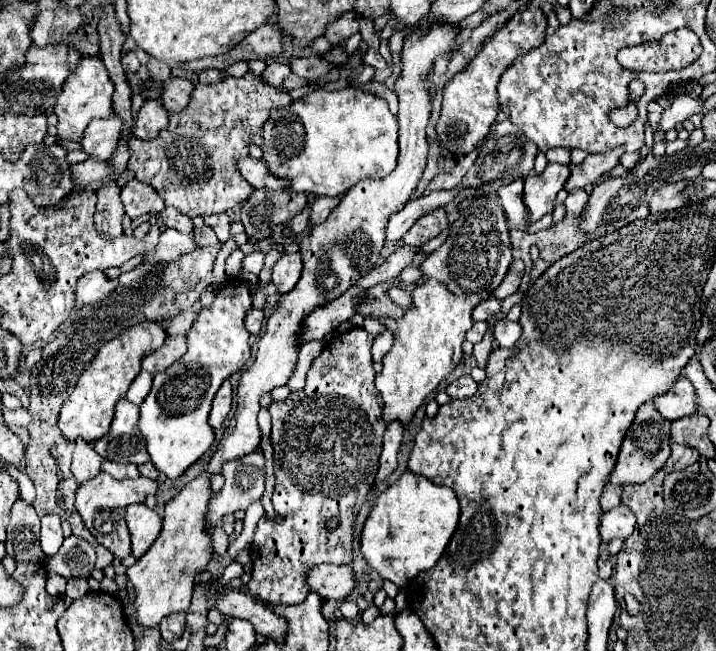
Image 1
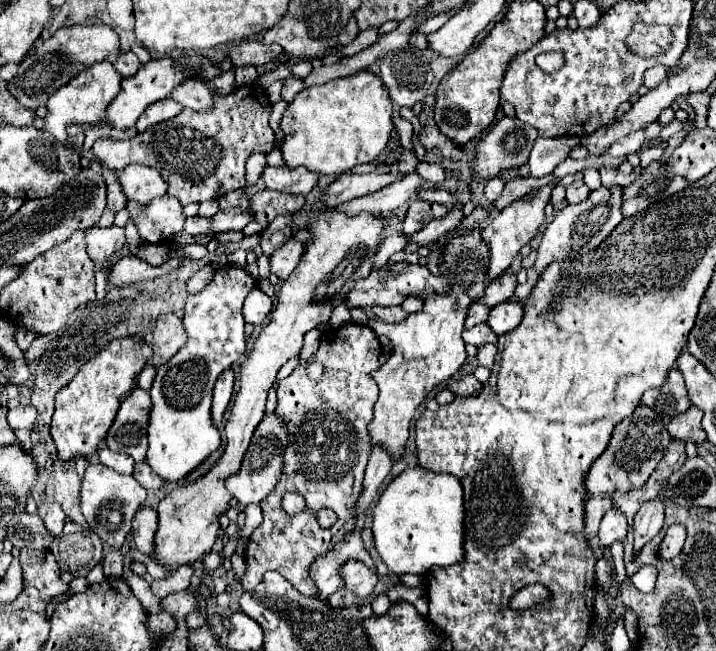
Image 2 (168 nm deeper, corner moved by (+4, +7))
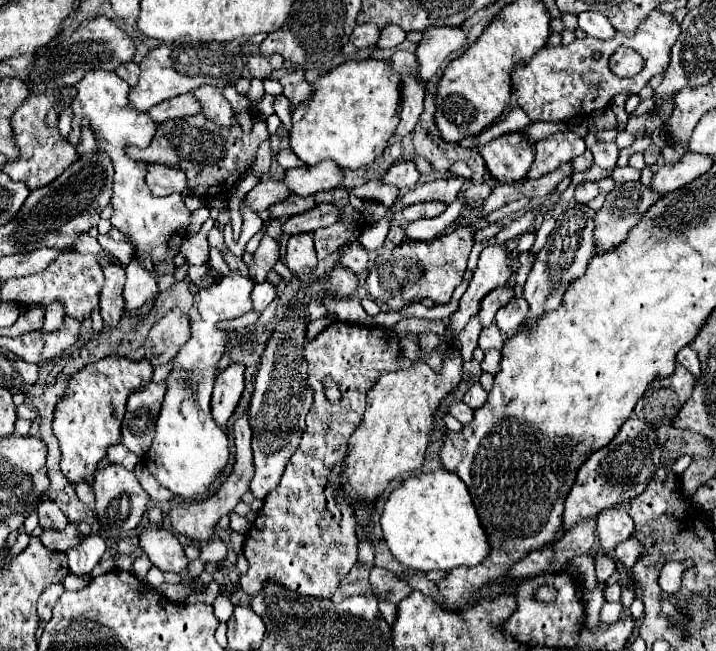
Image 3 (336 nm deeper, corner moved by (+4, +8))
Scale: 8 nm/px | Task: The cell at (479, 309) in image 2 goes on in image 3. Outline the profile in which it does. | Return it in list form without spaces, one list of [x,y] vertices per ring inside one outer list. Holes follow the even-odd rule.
[[[472,317],[472,321],[468,321],[468,325],[464,327],[464,331],[458,337],[458,349],[460,349],[462,361],[472,361],[472,351],[478,347],[480,331],[482,331],[482,325],[478,317]]]

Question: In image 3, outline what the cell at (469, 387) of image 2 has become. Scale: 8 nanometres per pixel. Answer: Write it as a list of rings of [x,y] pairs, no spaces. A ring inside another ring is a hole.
[[[480,383],[472,385],[472,387],[466,391],[466,395],[464,395],[464,403],[466,403],[470,409],[480,409],[480,407],[486,403],[486,399],[488,399],[488,393],[482,389]]]

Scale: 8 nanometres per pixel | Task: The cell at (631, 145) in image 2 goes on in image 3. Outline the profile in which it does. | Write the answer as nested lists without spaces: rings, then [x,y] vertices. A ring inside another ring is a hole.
[[[604,141],[604,143],[596,143],[592,147],[594,153],[594,163],[602,169],[614,169],[616,167],[616,159],[618,159],[618,145],[616,141]]]

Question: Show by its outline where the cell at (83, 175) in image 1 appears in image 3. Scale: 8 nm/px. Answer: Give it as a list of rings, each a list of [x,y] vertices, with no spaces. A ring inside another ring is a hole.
[[[204,115],[188,117],[188,119],[172,119],[158,127],[156,137],[146,149],[128,147],[126,153],[136,161],[146,163],[162,163],[168,167],[184,169],[188,175],[188,193],[208,199],[214,195],[222,195],[238,183],[246,171],[252,167],[256,159],[256,151],[260,143],[268,137],[266,121],[254,117],[254,127],[250,133],[244,133],[240,125],[234,127],[220,127],[214,121],[206,119]]]

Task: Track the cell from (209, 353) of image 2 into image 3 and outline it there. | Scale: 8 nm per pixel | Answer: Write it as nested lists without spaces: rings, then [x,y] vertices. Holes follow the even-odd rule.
[[[232,273],[222,277],[222,281],[216,285],[196,293],[196,309],[200,319],[192,323],[192,337],[174,357],[174,369],[166,379],[168,393],[164,397],[162,411],[156,421],[156,435],[144,457],[144,465],[162,487],[184,499],[204,495],[218,479],[230,457],[228,435],[214,423],[210,413],[216,363],[224,355],[226,345],[226,331],[218,329],[218,323],[226,319],[238,319],[252,311],[252,287],[252,279]]]

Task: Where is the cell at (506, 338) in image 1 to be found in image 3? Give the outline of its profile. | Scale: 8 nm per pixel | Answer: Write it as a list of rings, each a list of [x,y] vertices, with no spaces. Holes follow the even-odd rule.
[[[514,297],[508,305],[498,309],[496,325],[504,335],[516,333],[520,327],[520,321],[524,321],[524,313],[528,313],[528,305],[524,305],[522,297]]]

